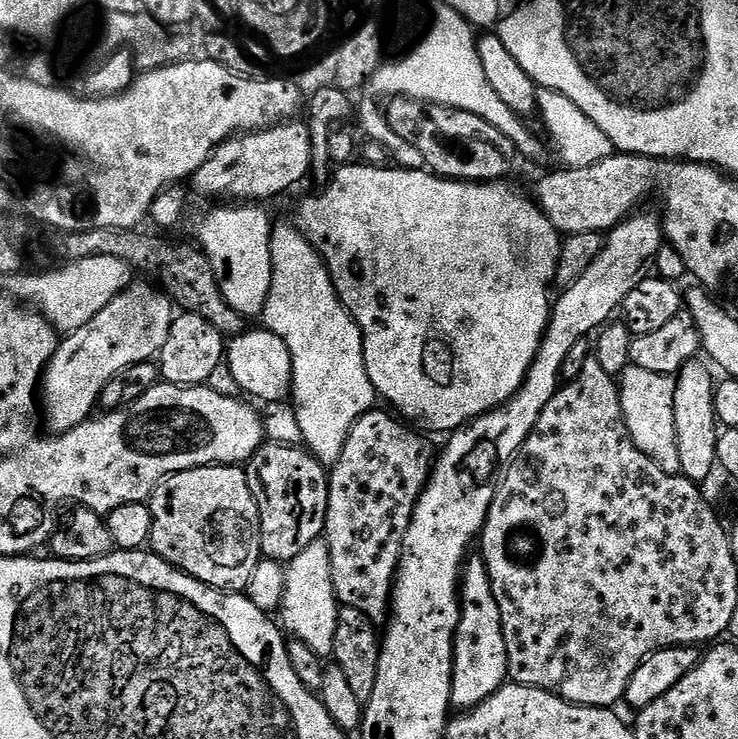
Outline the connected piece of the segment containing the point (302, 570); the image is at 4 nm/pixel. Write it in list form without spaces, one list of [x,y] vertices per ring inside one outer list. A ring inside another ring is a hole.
[[[322,538],[312,542],[300,555],[289,561],[285,569],[285,588],[278,612],[278,616],[282,618],[283,629],[321,658],[331,657],[340,609],[340,603],[333,590],[329,562],[329,546]]]

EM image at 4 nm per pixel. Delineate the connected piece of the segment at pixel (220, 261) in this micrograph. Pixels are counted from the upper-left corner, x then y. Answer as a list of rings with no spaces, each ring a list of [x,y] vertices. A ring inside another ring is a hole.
[[[244,202],[239,206],[216,206],[200,220],[196,236],[198,247],[210,264],[210,270],[227,304],[235,305],[236,292],[256,292],[266,284],[266,257],[268,239],[271,236],[274,220],[268,217],[267,207]]]

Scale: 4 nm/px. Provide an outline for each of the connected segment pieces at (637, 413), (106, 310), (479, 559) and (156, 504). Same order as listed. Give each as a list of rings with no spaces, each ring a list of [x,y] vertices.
[[[629,366],[619,377],[618,387],[624,421],[630,430],[633,442],[661,468],[665,470],[679,469],[674,410],[672,409],[674,390],[676,389],[675,379],[671,376],[654,374],[654,370],[642,370]]]
[[[129,283],[125,287],[123,292],[117,294],[117,296],[112,299],[112,301],[107,304],[102,310],[95,312],[83,326],[78,329],[77,332],[67,333],[57,343],[56,353],[52,355],[48,364],[46,365],[42,373],[42,396],[44,392],[44,420],[48,423],[47,431],[52,434],[59,434],[62,432],[68,432],[74,426],[78,426],[82,421],[89,419],[93,415],[92,407],[95,409],[97,407],[102,390],[106,386],[106,382],[110,382],[117,374],[122,370],[126,370],[130,366],[135,364],[142,364],[151,361],[153,357],[157,355],[160,351],[160,347],[166,342],[166,334],[170,330],[174,319],[174,305],[167,295],[159,287],[153,286],[151,288],[148,284],[132,284]]]
[[[472,554],[467,557],[458,595],[460,617],[452,654],[452,708],[467,710],[476,708],[486,698],[493,696],[508,680],[508,651],[506,638],[502,634],[502,614],[494,598],[483,555]]]
[[[209,466],[176,472],[156,485],[150,507],[151,551],[206,586],[229,594],[245,591],[262,553],[260,515],[243,467]]]

